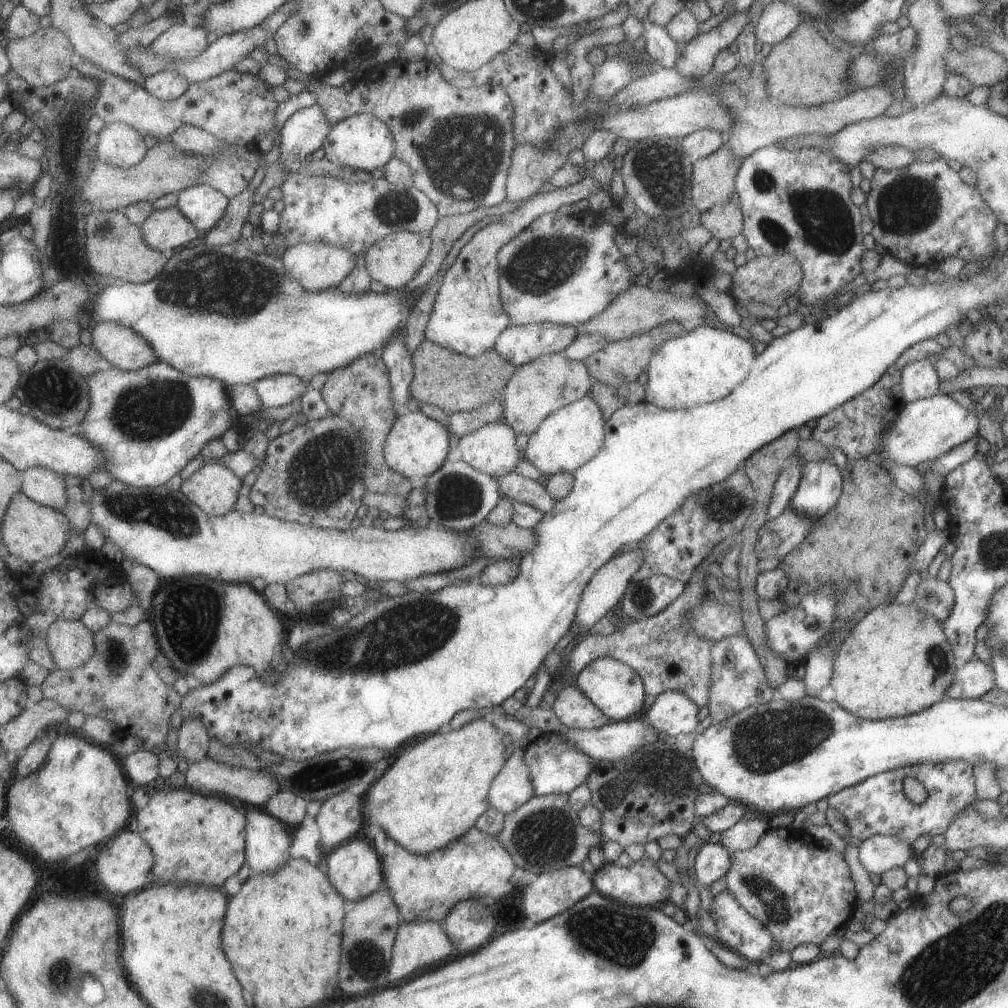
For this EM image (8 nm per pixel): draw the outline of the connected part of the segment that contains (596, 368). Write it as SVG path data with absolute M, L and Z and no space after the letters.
M668 322L660 324L644 335L633 337L630 339L617 339L611 341L605 348L594 352L584 358L583 364L588 367L591 380L602 382L617 388L620 384L634 381L639 373L647 368L649 359L655 350L670 338L681 336L686 330L676 322Z

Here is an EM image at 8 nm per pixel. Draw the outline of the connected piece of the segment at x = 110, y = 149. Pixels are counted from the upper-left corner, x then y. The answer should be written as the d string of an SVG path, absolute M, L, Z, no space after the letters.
M125 123L104 124L99 132L98 159L114 167L128 169L143 162L148 154L144 134Z

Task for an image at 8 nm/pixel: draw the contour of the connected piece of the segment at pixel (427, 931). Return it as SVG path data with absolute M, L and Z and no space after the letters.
M429 919L403 920L398 928L397 942L394 946L394 957L389 973L390 981L395 984L395 982L409 978L417 970L423 970L429 966L435 968L439 964L443 964L443 960L447 962L446 960L453 954L453 950L455 950L455 946L453 946L452 938L445 934L443 923Z

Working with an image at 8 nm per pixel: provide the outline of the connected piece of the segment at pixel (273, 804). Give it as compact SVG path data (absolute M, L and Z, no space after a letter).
M281 791L267 802L267 810L289 826L301 826L308 815L308 800L291 791Z

